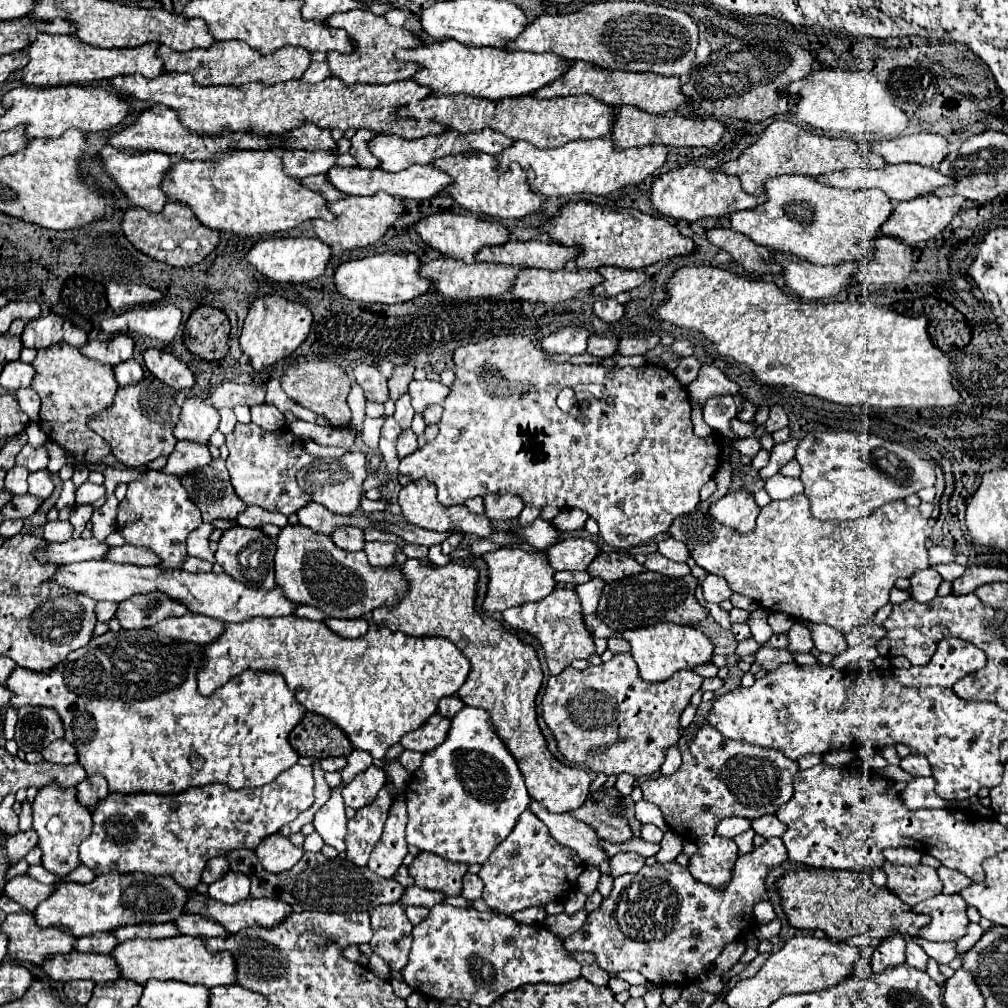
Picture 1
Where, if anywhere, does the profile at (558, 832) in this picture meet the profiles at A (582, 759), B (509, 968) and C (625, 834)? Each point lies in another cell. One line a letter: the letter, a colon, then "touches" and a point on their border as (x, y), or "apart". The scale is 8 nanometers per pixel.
A: apart
B: apart
C: touches (587, 825)

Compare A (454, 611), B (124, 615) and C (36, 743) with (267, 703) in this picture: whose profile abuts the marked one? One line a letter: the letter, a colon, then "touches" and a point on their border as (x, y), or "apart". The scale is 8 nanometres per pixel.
A: apart
B: touches (136, 628)
C: touches (50, 708)

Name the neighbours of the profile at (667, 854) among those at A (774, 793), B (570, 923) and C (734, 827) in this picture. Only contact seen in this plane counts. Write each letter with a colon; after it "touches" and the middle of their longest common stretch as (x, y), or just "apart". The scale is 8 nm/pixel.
A: touches (676, 833)
B: apart
C: apart

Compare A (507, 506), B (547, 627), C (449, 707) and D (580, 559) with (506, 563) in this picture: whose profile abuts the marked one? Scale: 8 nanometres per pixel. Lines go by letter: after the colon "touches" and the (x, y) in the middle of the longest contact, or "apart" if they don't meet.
A: apart
B: touches (528, 602)
C: apart
D: touches (546, 561)

